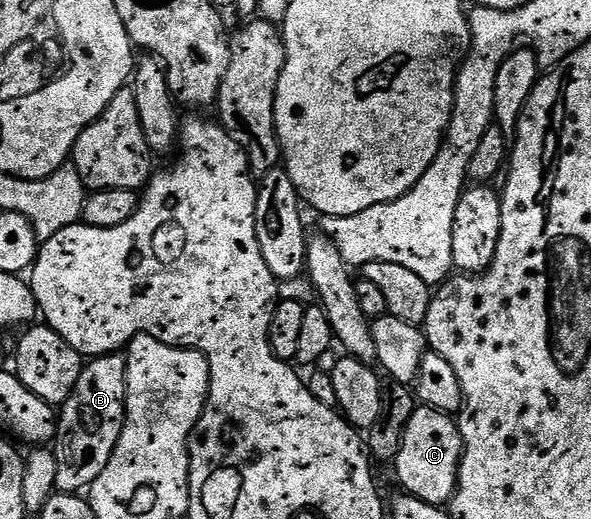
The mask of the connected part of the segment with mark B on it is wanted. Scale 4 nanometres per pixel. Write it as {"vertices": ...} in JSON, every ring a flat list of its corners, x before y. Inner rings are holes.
{"vertices":[[121,352,92,357,82,367,75,390,60,405,57,416,55,489,70,494,84,493,103,474,125,425,127,394,126,357]]}

